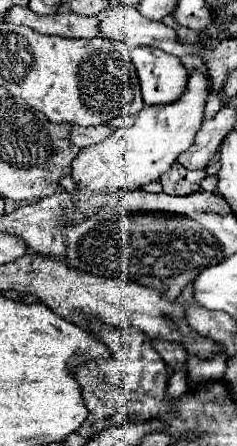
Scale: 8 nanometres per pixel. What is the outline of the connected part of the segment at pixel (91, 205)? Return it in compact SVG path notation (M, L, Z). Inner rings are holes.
M192 73L190 79L188 79L188 87L186 87L184 95L176 103L152 105L152 107L146 105L138 113L136 123L132 127L120 127L106 141L84 147L78 153L78 157L72 161L72 179L76 181L78 187L72 191L74 203L70 207L64 207L64 223L66 225L80 223L86 217L96 215L100 209L116 207L116 205L120 205L120 199L126 193L130 193L134 189L140 189L146 183L158 181L172 167L172 163L178 159L178 155L184 153L194 143L194 135L198 133L198 129L204 121L204 105L206 105L206 99L208 99L208 87L210 87L210 79L206 75Z

